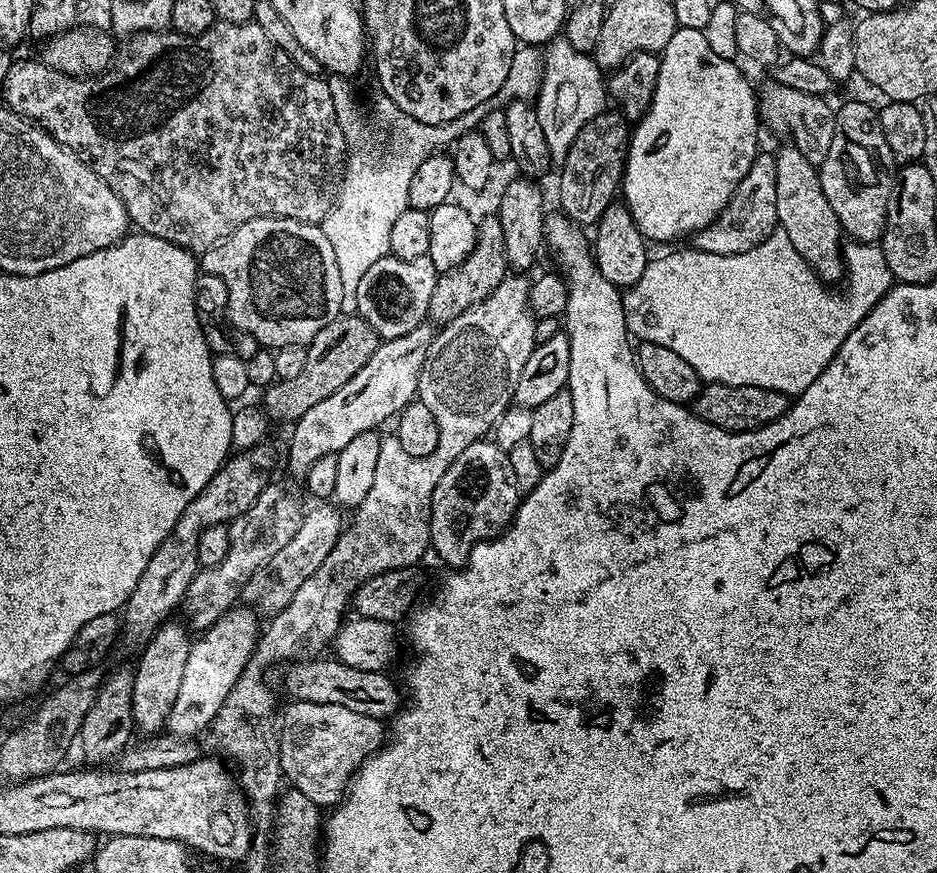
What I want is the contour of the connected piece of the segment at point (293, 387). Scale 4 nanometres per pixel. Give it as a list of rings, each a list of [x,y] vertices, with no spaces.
[[[341,314],[330,326],[322,326],[318,334],[307,345],[306,363],[301,372],[292,380],[277,380],[276,383],[263,389],[264,402],[262,409],[269,421],[289,420],[295,422],[310,410],[310,406],[318,406],[322,398],[330,398],[334,390],[342,390],[366,362],[370,362],[370,354],[382,343],[380,335],[358,314]]]

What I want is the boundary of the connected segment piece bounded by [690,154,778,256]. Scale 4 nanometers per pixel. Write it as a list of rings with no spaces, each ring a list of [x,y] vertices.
[[[757,154],[750,166],[750,170],[746,170],[746,178],[742,178],[742,182],[738,182],[738,186],[734,186],[734,194],[730,194],[730,202],[726,202],[726,206],[721,210],[720,216],[714,218],[714,222],[710,222],[710,226],[695,232],[691,237],[690,244],[691,247],[697,248],[700,252],[709,252],[719,256],[742,254],[746,250],[752,250],[754,246],[758,246],[770,233],[777,231],[777,218],[778,170],[776,169],[776,158],[772,154],[769,154],[769,156]]]

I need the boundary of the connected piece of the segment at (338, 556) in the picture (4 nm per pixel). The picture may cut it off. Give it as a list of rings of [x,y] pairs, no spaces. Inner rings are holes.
[[[524,274],[505,276],[504,281],[494,290],[494,294],[490,294],[470,310],[458,314],[458,318],[449,320],[433,335],[430,346],[426,350],[426,358],[422,362],[418,399],[426,406],[430,406],[438,422],[438,446],[434,454],[414,458],[398,446],[377,447],[376,460],[372,464],[372,481],[366,498],[362,498],[362,502],[351,513],[352,521],[349,524],[347,521],[334,550],[326,554],[326,562],[322,562],[322,566],[318,566],[318,570],[314,570],[314,574],[310,574],[310,578],[306,578],[306,582],[298,586],[294,598],[290,598],[290,606],[286,606],[267,621],[268,624],[261,631],[254,654],[244,668],[244,673],[230,690],[217,716],[213,718],[212,725],[206,733],[208,744],[216,751],[213,753],[229,761],[232,759],[236,763],[234,772],[238,777],[239,787],[249,801],[261,800],[262,803],[271,805],[282,784],[280,737],[277,729],[273,725],[271,728],[264,721],[270,719],[272,715],[273,719],[278,712],[275,694],[270,689],[264,688],[264,667],[274,663],[275,660],[295,662],[319,657],[323,653],[320,651],[327,644],[329,647],[335,641],[336,632],[346,619],[344,611],[349,611],[352,596],[364,582],[384,572],[419,565],[424,551],[426,553],[429,551],[434,486],[438,486],[442,474],[450,470],[450,462],[454,462],[454,458],[458,458],[458,454],[466,450],[466,446],[470,446],[475,440],[487,437],[495,429],[501,414],[507,412],[515,401],[522,366],[526,366],[530,354],[536,348],[534,330],[537,319],[528,306],[530,280],[526,277],[527,275]]]

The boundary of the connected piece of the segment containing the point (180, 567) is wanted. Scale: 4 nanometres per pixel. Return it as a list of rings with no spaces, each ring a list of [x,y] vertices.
[[[261,442],[255,448],[248,448],[229,455],[224,465],[214,474],[214,478],[210,478],[210,482],[206,482],[206,486],[196,495],[194,502],[190,502],[190,506],[186,506],[186,510],[182,510],[178,522],[174,522],[174,530],[170,530],[170,534],[166,534],[164,541],[154,550],[154,558],[150,558],[150,562],[146,562],[146,570],[142,570],[142,578],[138,578],[138,586],[134,586],[132,597],[122,609],[122,644],[125,644],[132,654],[139,653],[140,649],[145,648],[152,635],[171,617],[168,615],[175,608],[177,611],[181,607],[190,582],[202,567],[198,558],[198,538],[202,534],[202,530],[219,524],[231,524],[233,520],[246,514],[246,510],[250,510],[250,506],[254,506],[258,494],[262,494],[262,490],[266,490],[266,486],[273,483],[272,471],[276,468],[276,456],[266,445],[267,443]]]

